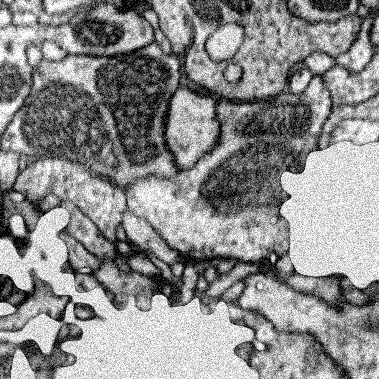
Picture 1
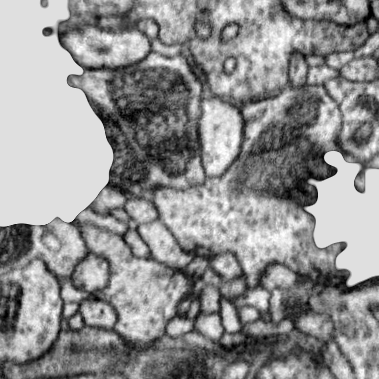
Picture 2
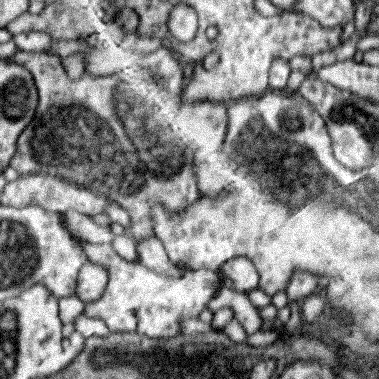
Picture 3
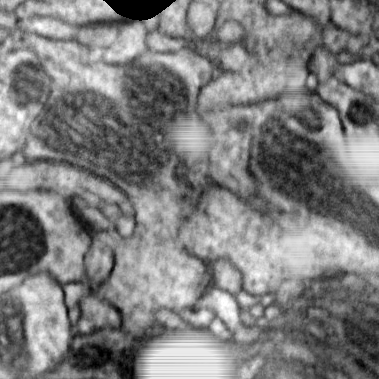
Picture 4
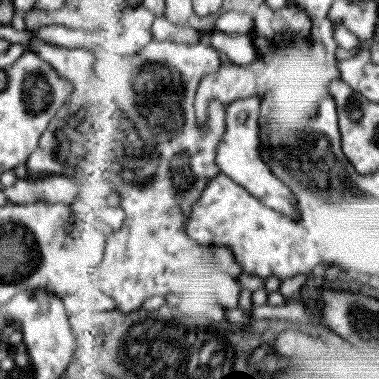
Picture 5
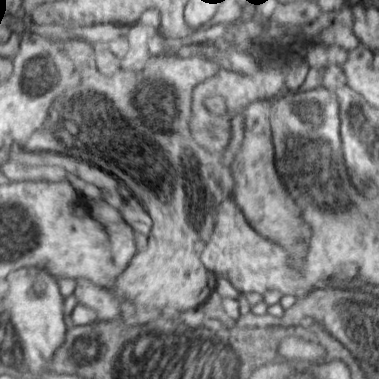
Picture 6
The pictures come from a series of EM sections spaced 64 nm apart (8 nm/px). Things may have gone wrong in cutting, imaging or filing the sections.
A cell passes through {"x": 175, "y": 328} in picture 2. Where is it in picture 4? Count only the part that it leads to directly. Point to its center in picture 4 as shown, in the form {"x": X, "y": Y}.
{"x": 166, "y": 319}

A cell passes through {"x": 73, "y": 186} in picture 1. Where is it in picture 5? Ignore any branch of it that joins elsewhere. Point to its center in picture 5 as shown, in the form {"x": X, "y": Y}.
{"x": 51, "y": 189}

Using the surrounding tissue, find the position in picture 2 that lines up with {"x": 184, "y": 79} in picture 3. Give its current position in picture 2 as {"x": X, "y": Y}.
{"x": 209, "y": 81}

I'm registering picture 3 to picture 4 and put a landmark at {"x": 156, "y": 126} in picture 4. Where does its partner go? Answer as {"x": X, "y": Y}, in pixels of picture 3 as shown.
{"x": 152, "y": 139}

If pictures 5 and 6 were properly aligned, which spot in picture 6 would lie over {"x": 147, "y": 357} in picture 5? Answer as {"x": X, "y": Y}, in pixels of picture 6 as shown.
{"x": 144, "y": 375}

